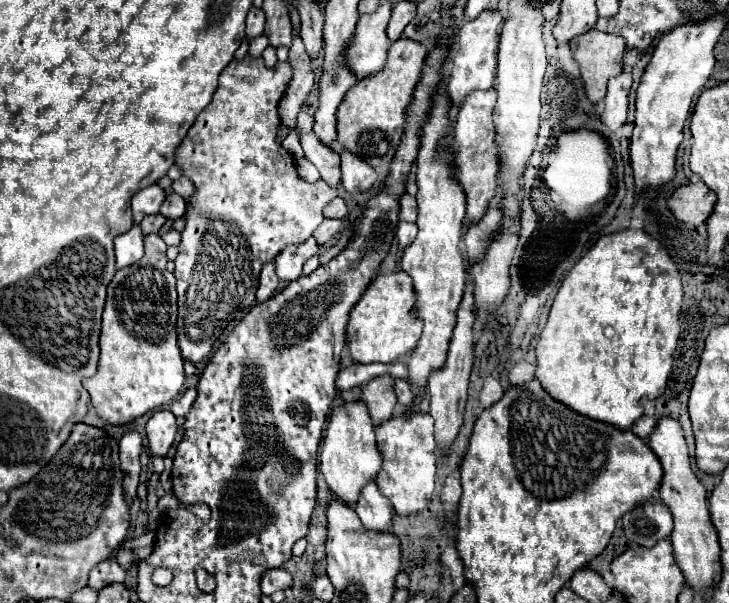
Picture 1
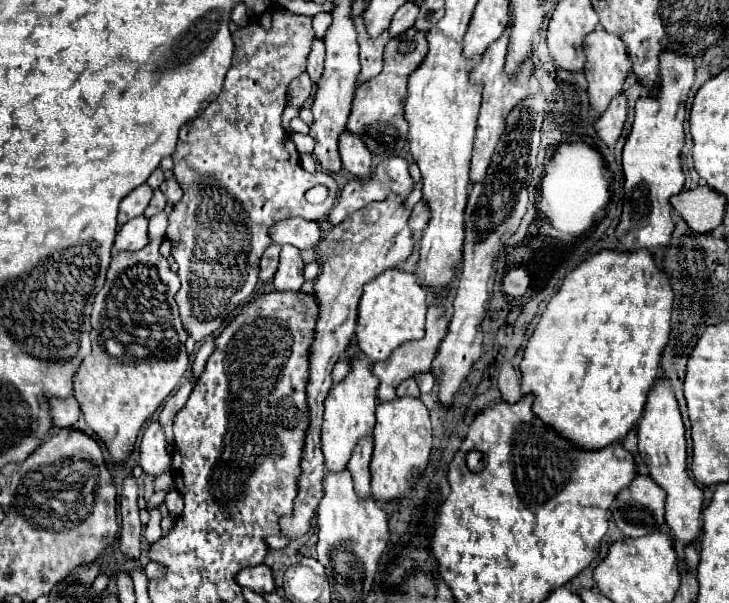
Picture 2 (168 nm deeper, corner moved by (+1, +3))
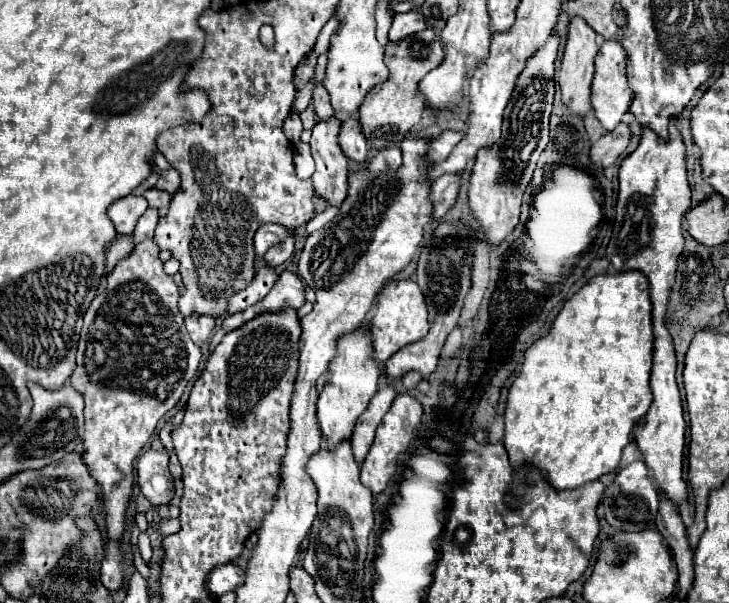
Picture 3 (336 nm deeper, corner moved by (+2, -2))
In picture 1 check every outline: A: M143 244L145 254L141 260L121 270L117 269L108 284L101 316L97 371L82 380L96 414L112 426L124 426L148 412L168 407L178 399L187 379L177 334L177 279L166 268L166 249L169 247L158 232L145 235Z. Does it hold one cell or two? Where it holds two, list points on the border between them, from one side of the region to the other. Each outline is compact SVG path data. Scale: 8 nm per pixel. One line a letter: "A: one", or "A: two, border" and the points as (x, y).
A: one

